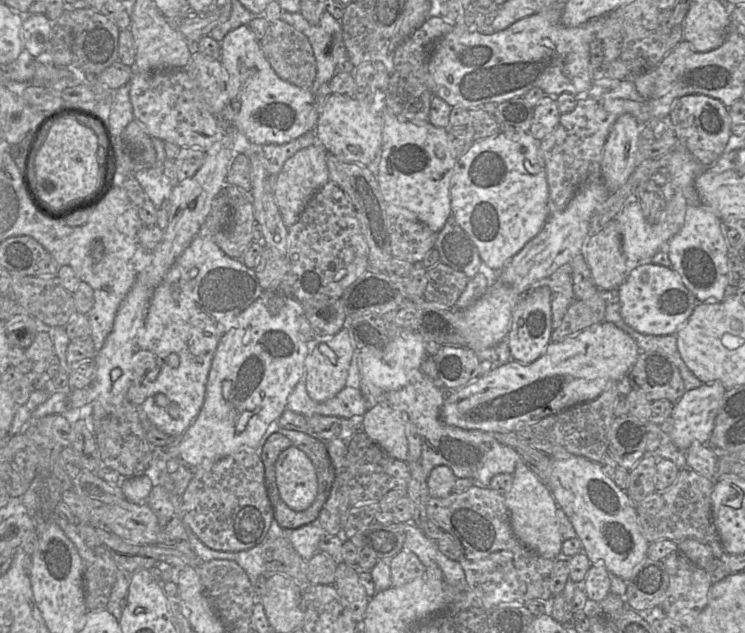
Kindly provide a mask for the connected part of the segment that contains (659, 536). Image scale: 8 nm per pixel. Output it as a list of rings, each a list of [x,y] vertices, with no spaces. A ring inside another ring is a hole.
[[[660,434],[660,437],[661,443],[652,452],[653,456],[671,460],[680,470],[670,487],[656,490],[635,506],[642,535],[649,543],[664,539],[675,542],[688,538],[696,539],[709,547],[715,558],[722,558],[726,551],[715,527],[712,512],[714,481],[689,469],[685,451],[673,443],[670,434]]]

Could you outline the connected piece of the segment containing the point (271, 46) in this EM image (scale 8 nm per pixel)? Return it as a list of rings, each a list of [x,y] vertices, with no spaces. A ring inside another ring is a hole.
[[[282,19],[270,22],[265,36],[259,41],[268,62],[279,77],[305,89],[312,89],[317,66],[314,52],[308,38]]]

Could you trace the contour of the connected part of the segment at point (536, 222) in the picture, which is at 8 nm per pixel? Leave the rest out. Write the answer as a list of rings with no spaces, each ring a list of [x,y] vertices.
[[[500,131],[475,140],[454,166],[449,187],[451,214],[476,247],[481,261],[498,273],[539,233],[549,217],[540,142],[530,132]]]

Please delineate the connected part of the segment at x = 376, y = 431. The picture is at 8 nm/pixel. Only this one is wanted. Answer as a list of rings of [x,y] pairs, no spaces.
[[[376,404],[360,418],[360,428],[389,456],[406,462],[408,441],[400,411],[388,404]]]

